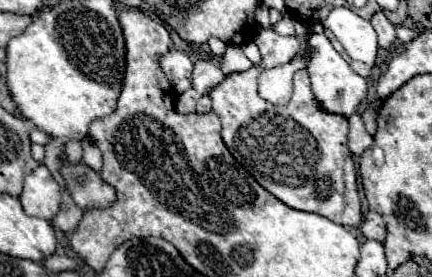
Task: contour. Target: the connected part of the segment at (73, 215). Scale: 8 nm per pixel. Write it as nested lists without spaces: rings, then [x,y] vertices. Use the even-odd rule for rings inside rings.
[[[62,190],[62,194],[64,194],[62,206],[60,206],[58,216],[52,220],[52,226],[56,230],[62,230],[62,232],[74,232],[78,228],[78,222],[84,216],[84,212],[72,202],[72,198],[70,198],[70,194],[66,190]]]

